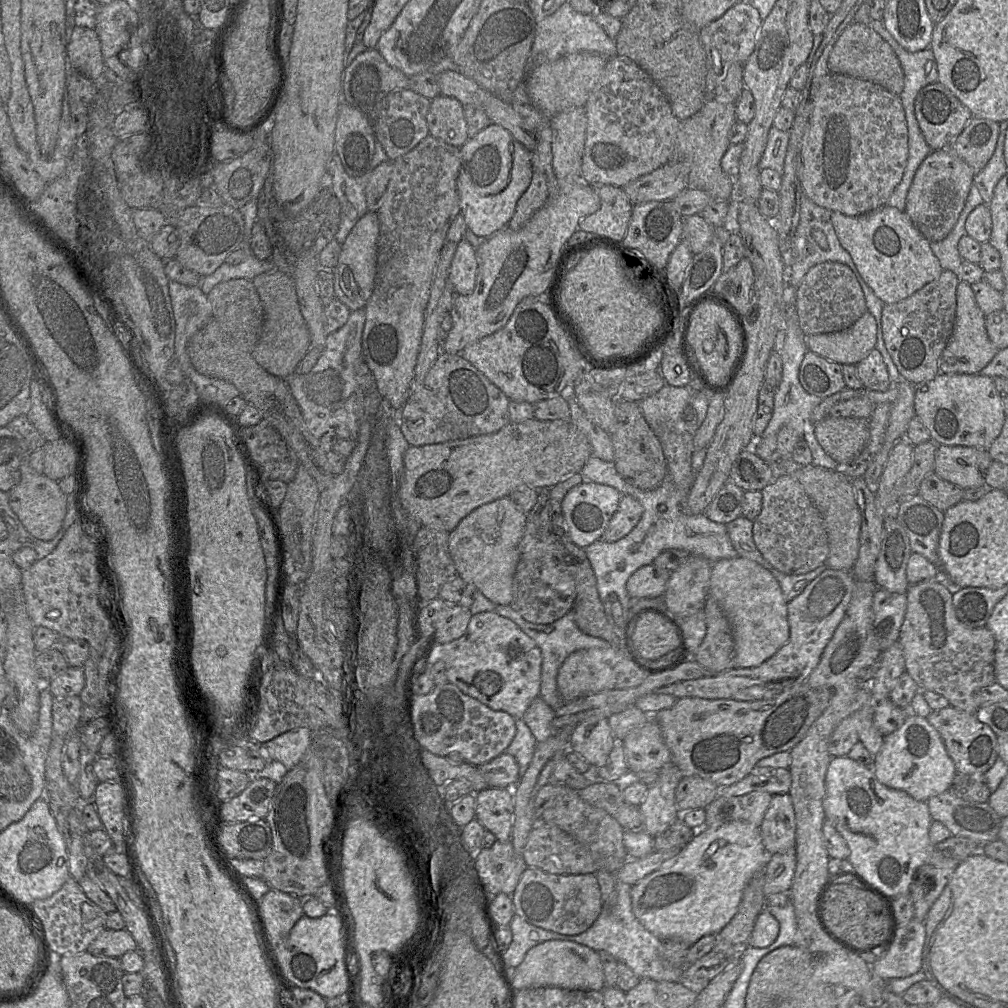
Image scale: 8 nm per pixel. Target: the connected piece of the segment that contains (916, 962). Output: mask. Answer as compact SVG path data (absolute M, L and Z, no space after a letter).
M916 919L899 925L895 940L885 954L871 965L872 972L884 980L909 977L922 971L925 943L924 922Z

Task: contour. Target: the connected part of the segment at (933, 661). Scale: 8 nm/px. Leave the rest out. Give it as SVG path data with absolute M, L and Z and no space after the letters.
M944 576L910 585L906 592L907 608L900 629L899 643L903 649L905 671L919 690L941 695L949 702L950 707L974 715L978 709L974 694L995 682L994 659L997 641L986 626L970 628L959 621L952 602L954 588Z

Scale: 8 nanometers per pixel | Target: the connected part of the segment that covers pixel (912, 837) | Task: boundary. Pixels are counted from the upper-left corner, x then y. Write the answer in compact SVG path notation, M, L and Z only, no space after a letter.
M843 756L832 757L829 763L823 808L826 820L834 825L848 845L848 861L853 870L893 897L910 894L913 874L918 867L928 864L933 846L929 838L932 818L926 802L916 801L903 791L884 786L877 780L873 768L867 768L848 756Z

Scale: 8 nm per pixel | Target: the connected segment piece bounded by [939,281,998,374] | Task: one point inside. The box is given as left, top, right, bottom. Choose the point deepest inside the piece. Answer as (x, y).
(969, 349)

